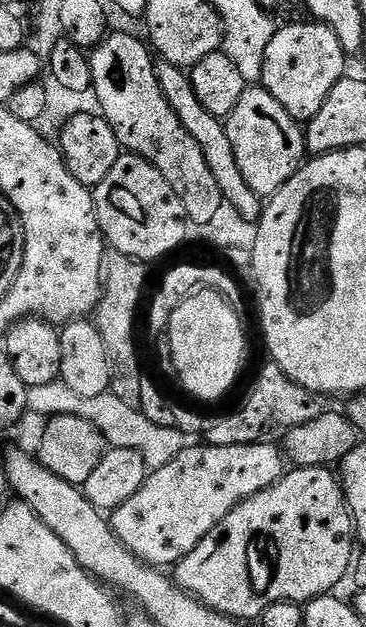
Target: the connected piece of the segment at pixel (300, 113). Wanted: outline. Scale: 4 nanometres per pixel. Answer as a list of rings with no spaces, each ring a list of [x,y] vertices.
[[[306,22],[276,27],[272,41],[264,54],[262,87],[267,89],[296,122],[306,122],[321,110],[329,90],[344,79],[349,57],[344,52],[337,34],[328,24]]]

